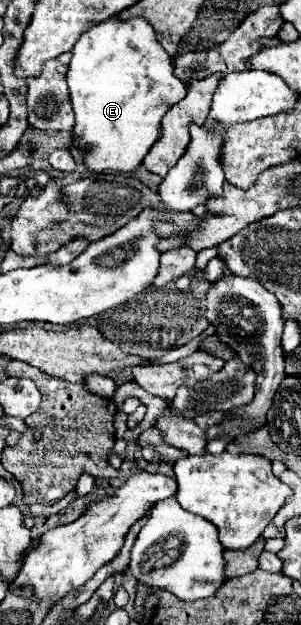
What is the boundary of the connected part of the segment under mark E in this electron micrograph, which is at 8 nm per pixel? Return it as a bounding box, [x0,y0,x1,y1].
[68,16,186,172]

